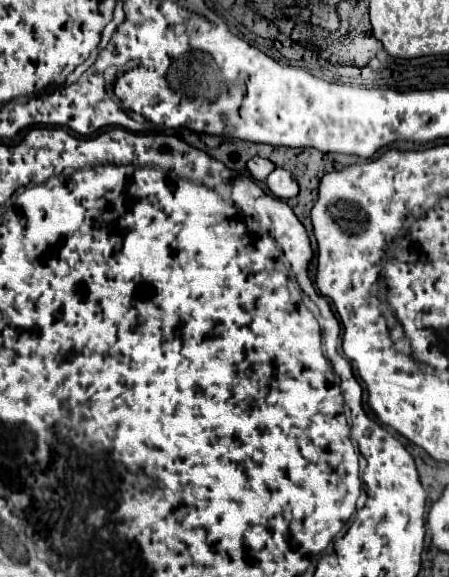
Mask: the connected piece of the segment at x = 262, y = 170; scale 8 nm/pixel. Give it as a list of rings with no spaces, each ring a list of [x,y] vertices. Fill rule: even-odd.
[[[255,156],[255,158],[251,158],[247,162],[247,168],[249,168],[249,172],[251,172],[251,176],[255,180],[267,180],[267,176],[275,170],[275,164],[271,160],[267,160],[267,158]]]

